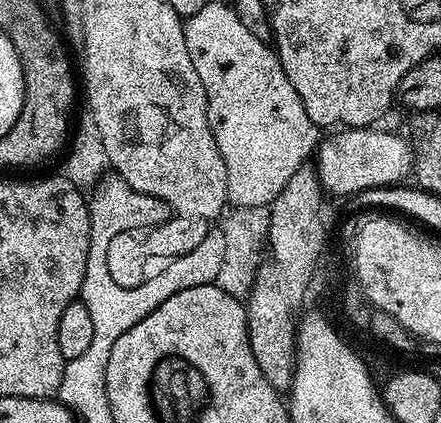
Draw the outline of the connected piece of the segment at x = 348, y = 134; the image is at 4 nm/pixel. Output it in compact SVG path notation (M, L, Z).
M345 127L334 137L327 136L320 142L315 153L315 168L318 179L326 194L334 193L339 199L352 197L354 193L364 189L383 188L385 186L400 186L405 176L407 178L414 172L414 146L404 141L397 133L388 133L382 127Z

